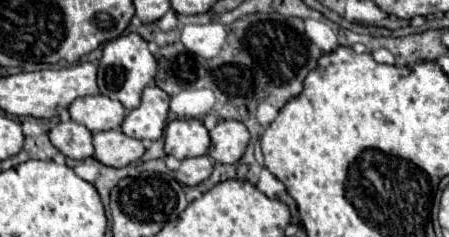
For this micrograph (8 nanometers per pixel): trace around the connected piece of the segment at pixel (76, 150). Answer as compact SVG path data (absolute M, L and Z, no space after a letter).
M62 122L56 128L50 130L50 140L52 144L68 158L74 160L84 160L94 156L94 146L92 146L92 134L86 126L78 122Z

